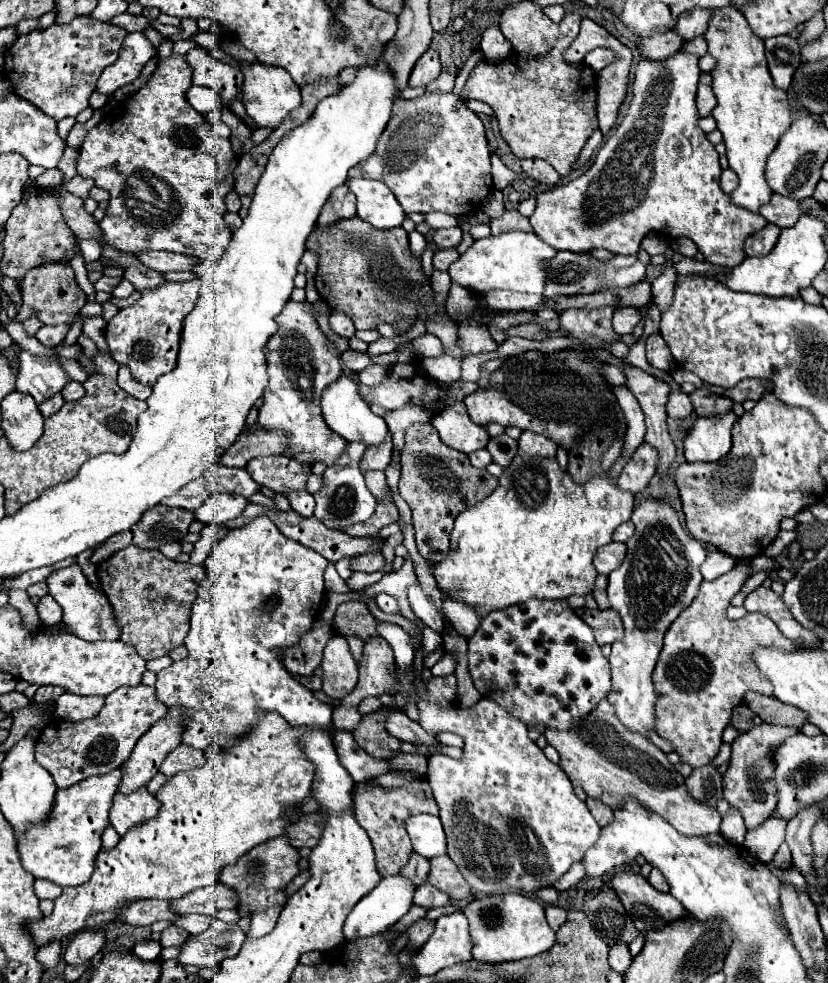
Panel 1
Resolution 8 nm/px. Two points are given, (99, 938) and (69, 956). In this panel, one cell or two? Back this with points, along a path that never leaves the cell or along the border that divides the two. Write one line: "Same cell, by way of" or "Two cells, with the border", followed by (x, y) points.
Same cell, by way of (73, 947)

